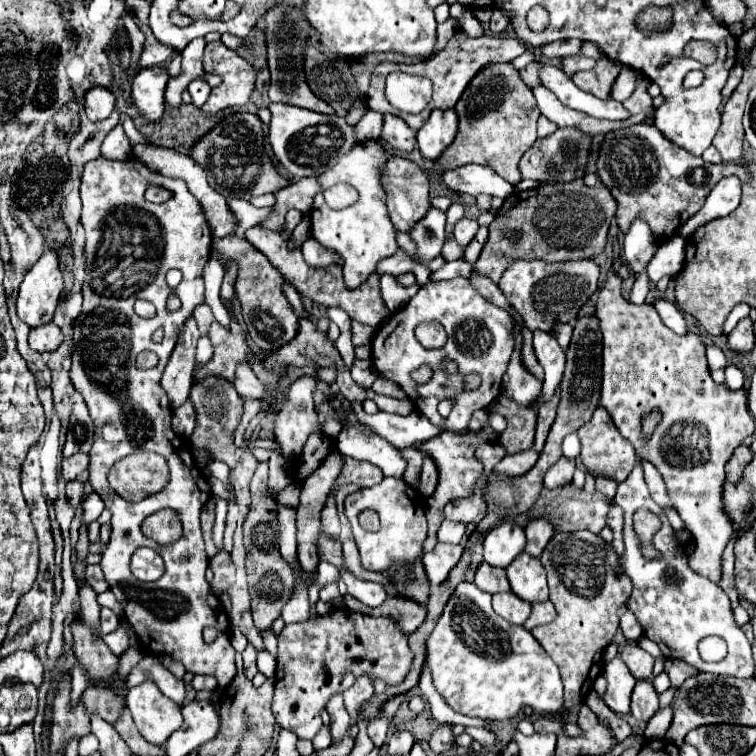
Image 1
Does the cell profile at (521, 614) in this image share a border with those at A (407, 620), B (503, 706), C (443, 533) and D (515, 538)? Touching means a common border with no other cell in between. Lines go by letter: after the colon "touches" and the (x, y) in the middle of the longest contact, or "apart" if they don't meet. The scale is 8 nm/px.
A: apart
B: touches (500, 615)
C: apart
D: apart

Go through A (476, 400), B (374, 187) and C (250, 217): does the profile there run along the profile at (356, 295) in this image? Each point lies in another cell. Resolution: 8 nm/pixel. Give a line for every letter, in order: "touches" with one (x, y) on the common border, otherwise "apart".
A: touches (384, 322)
B: touches (354, 287)
C: touches (249, 228)

